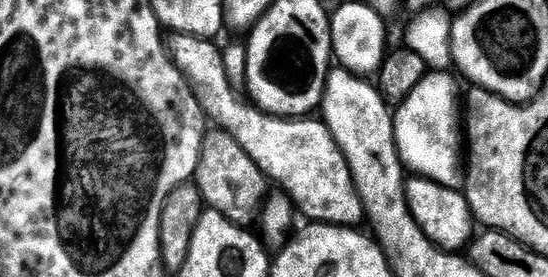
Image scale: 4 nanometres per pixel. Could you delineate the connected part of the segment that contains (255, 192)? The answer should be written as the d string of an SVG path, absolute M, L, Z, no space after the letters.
M218 128L208 133L203 140L203 151L193 182L202 194L204 203L218 214L224 214L233 224L251 228L254 227L254 222L256 225L260 221L261 211L269 194L269 179L233 136Z

